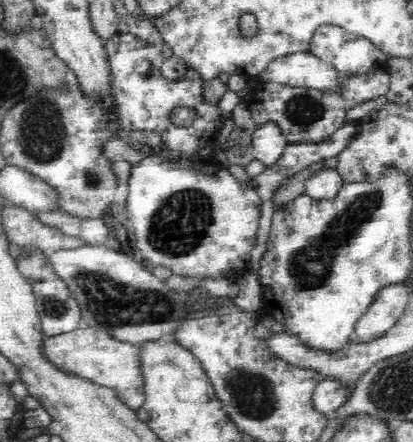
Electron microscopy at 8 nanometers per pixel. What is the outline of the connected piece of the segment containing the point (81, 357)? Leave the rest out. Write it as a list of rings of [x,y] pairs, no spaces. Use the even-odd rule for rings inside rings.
[[[77,328],[69,333],[43,336],[40,339],[40,353],[65,375],[86,379],[97,386],[106,386],[118,393],[120,401],[137,411],[143,403],[142,377],[138,365],[138,346],[113,339],[103,328]]]

